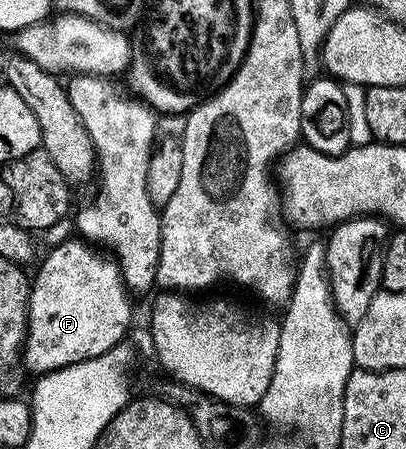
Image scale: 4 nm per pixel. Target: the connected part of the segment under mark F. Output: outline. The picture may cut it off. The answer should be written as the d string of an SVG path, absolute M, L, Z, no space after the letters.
M78 238L54 245L31 280L21 364L34 374L56 372L111 351L132 327L131 300L114 259L98 256Z

